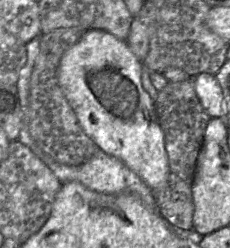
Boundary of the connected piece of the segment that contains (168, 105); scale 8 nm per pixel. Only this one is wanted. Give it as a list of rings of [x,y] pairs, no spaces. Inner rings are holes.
[[[193,78],[169,82],[154,102],[159,124],[164,132],[169,176],[165,186],[152,190],[157,210],[170,227],[184,231],[193,229],[194,203],[192,186],[197,159],[211,117],[205,112],[195,91]]]

